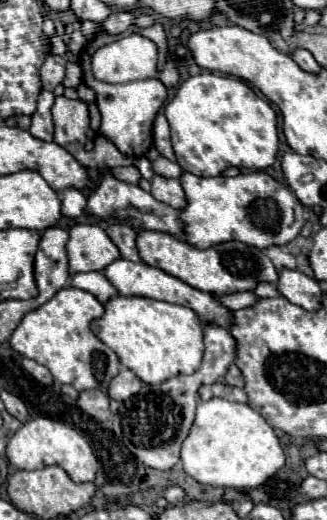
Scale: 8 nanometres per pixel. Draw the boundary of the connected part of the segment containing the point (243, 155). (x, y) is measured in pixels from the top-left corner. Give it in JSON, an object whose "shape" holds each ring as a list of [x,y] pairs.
{"shape":[[[201,72],[197,76],[187,78],[185,82],[181,82],[175,98],[165,106],[165,116],[169,120],[169,128],[171,128],[171,142],[173,142],[173,150],[177,156],[177,164],[185,170],[191,172],[195,176],[219,176],[223,170],[235,166],[235,168],[247,168],[247,170],[265,170],[275,162],[277,150],[279,150],[279,132],[277,132],[277,112],[271,108],[271,104],[261,98],[251,86],[247,86],[243,80],[233,78],[233,76],[221,76],[221,74],[213,74],[213,72]]]}

